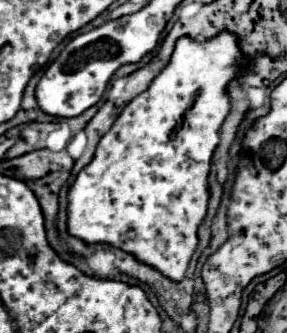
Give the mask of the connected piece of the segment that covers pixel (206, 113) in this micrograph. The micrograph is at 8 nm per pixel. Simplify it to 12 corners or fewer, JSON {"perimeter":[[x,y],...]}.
{"perimeter":[[183,35],[67,193],[67,231],[181,281],[251,67]]}

